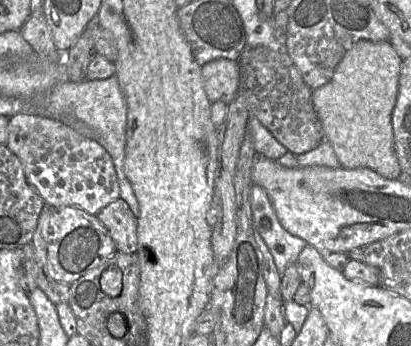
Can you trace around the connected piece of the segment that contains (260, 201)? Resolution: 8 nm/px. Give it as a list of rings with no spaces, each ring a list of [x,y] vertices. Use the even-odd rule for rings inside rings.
[[[252,185],[251,203],[254,227],[267,244],[281,276],[291,264],[297,262],[308,243],[289,233],[280,223],[266,190]]]

